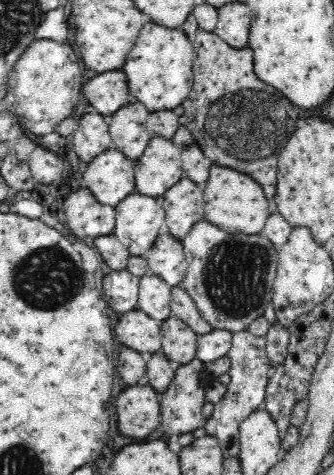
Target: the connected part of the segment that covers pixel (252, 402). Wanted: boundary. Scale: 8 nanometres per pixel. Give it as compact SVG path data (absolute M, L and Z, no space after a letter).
M248 330L239 331L232 335L228 356L231 366L228 371L230 382L226 385L227 391L221 401L215 404L213 414L206 418L206 423L203 425L206 435L212 435L219 441L225 458L238 457L240 452L239 427L243 419L247 419L251 413L262 409L266 399L269 375L272 371L265 337L259 338Z

